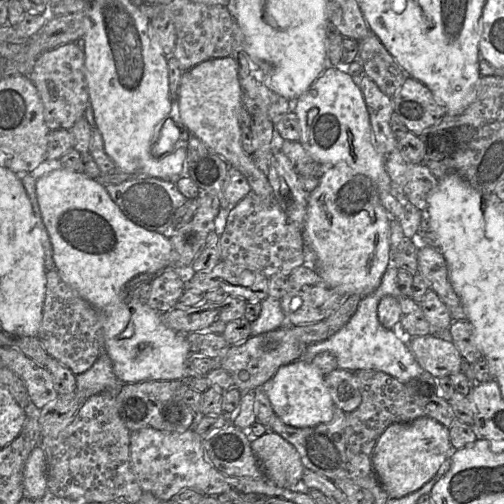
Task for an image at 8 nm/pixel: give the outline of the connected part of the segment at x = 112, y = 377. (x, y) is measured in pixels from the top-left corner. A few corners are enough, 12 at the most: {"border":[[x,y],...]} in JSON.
{"border":[[104,351],[76,376],[77,390],[89,398],[121,383]]}

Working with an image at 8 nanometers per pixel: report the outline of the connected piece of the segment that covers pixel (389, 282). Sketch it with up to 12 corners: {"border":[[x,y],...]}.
{"border":[[396,266],[362,298],[348,323],[307,345],[338,368],[377,370],[404,384],[421,375],[399,330],[385,328],[378,304],[402,297]]}

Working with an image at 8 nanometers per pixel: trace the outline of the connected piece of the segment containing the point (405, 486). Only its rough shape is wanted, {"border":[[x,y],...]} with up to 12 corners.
{"border":[[423,416],[379,437],[372,466],[389,498],[431,480],[449,428]]}

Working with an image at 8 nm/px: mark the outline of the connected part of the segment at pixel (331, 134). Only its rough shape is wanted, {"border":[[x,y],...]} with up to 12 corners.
{"border":[[328,64],[293,102],[299,141],[324,167],[368,177],[393,194],[357,80]]}

